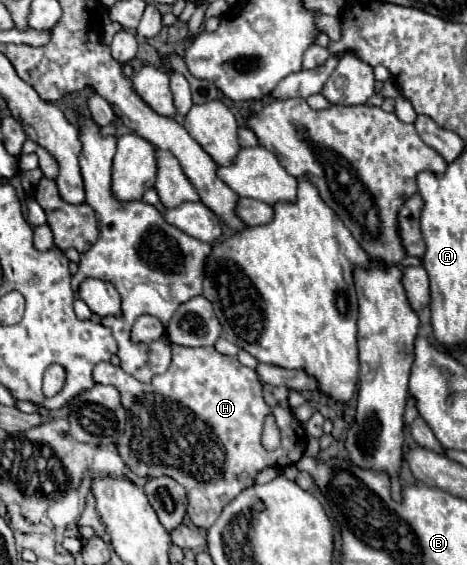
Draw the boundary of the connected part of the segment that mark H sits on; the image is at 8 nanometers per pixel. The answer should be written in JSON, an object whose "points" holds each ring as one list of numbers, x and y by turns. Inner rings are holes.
{"points":[[173,345,171,347,171,355,173,355,173,361,171,361,171,367,167,369,167,373,161,373,161,375,155,375,149,383,141,383,137,381,135,377,131,377,129,373,125,373,121,367,113,367,111,363,99,363,93,371,93,379,95,383,105,383,105,385,115,385,119,391,121,391,121,403,123,407,127,409,127,425,125,425,125,431,123,431,123,437,115,443,121,459,125,461,125,465,129,465,129,469,139,475,139,477,161,477,161,475,167,475,167,477,173,477,177,483,181,483,187,491,187,515,191,517,191,521,197,525,197,527,203,527,203,529,209,529,215,519,219,517,219,513,223,511,223,507,233,501,243,489,251,487,255,483,255,475,267,467,287,467,287,465,293,465,297,463,303,453,305,453,305,445,307,445,307,435,305,435,305,429,303,425,295,419,295,415,291,413,291,409,279,409,279,407,269,407,263,399,263,385,257,377,257,373,245,365,239,363,237,357,227,357,227,355,221,355,215,351,215,347,211,349,187,349,187,347,179,347,179,345],[267,415,273,415,275,417,275,423,281,431,281,447,275,449,275,451,265,451,263,445,261,445,261,431,263,431,263,423,265,423,265,417]]}

